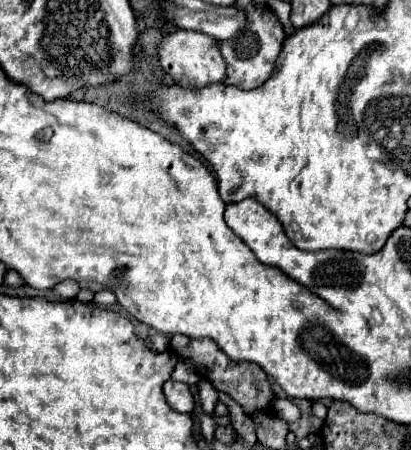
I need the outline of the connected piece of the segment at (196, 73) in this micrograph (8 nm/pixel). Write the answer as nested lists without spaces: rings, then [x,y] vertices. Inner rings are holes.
[[[175,31],[171,35],[165,35],[159,43],[159,57],[161,67],[173,77],[173,81],[179,87],[185,89],[201,89],[207,85],[223,83],[225,79],[225,59],[219,51],[219,45],[213,37],[197,33],[197,31]]]

